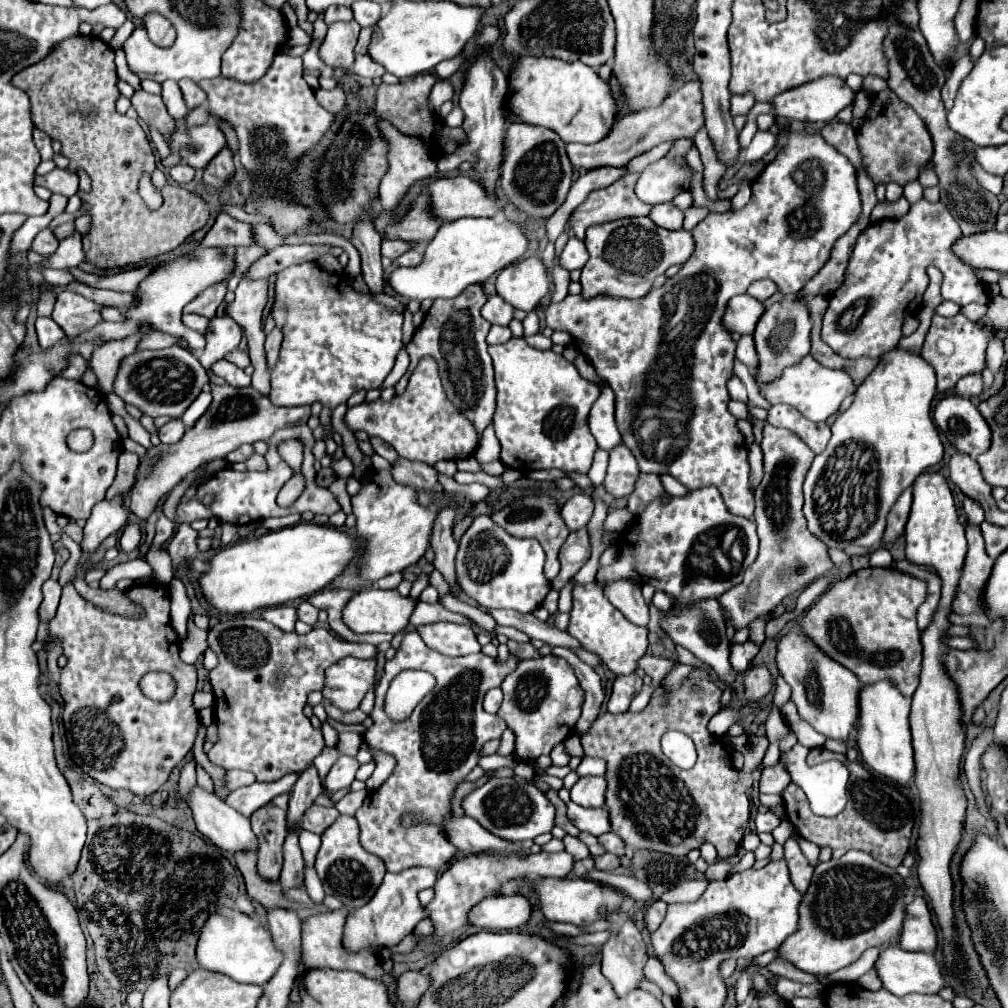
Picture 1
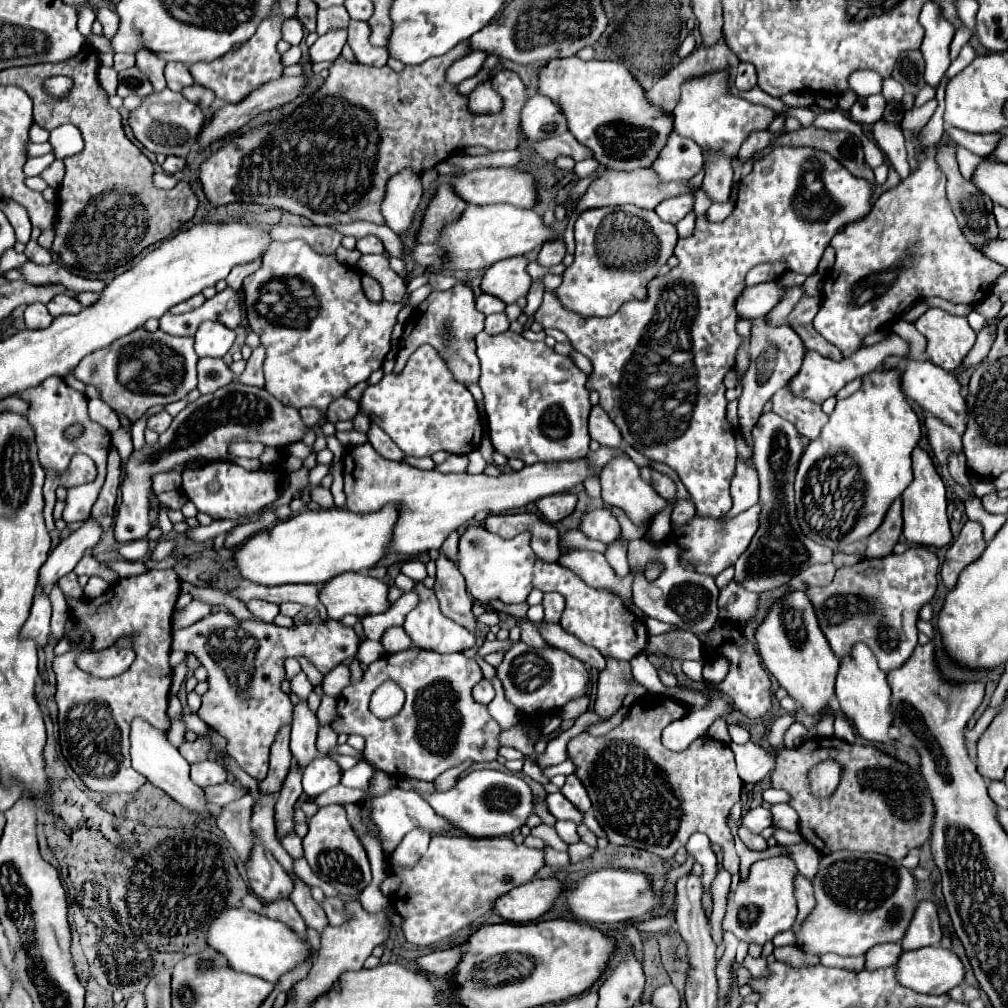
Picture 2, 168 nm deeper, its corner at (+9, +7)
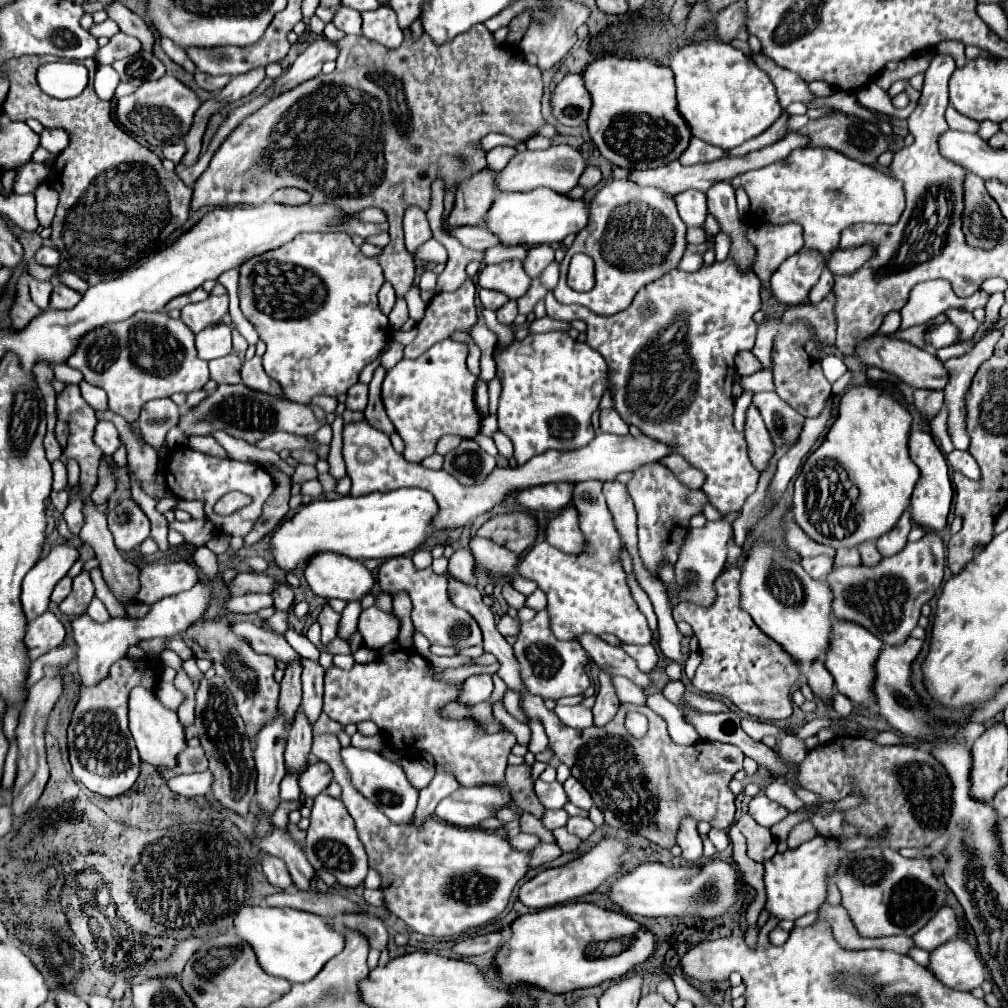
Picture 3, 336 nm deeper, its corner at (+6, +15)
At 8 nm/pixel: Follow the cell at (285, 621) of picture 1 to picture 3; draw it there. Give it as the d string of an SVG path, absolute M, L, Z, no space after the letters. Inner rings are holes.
M244 593L244 595L228 595L224 601L224 609L230 613L256 613L264 607L272 607L272 595L268 593Z

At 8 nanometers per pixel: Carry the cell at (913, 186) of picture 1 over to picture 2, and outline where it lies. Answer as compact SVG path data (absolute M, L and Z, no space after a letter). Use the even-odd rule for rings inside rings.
M877 121L873 125L873 137L875 143L881 151L887 153L891 165L899 173L901 179L909 177L909 163L907 163L907 153L905 153L905 137L899 127L899 123L889 123L889 121Z

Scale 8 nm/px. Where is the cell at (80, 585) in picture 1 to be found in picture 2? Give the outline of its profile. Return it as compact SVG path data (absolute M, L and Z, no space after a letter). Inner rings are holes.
M67 573L65 577L61 577L59 587L63 589L65 597L83 597L83 589L77 583L77 575L75 573Z

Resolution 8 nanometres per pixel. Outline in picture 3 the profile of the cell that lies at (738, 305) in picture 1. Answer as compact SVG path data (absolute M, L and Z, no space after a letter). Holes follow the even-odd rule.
M800 249L800 253L786 259L772 275L772 295L788 305L800 305L808 301L810 289L818 283L826 267L826 255Z

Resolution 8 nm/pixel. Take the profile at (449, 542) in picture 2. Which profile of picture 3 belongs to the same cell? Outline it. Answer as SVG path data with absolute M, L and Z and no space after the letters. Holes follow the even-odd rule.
M456 549L454 555L450 557L448 573L468 585L476 585L476 575L474 575L474 557L466 549Z

